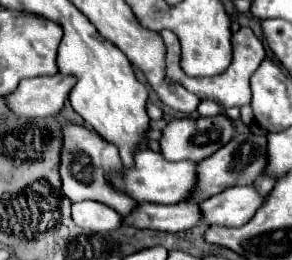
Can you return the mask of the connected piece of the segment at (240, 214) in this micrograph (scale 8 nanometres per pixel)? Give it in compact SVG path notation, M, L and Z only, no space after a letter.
M253 185L231 187L229 191L205 199L201 203L201 217L207 225L239 227L253 217L261 203L263 197L253 189Z

